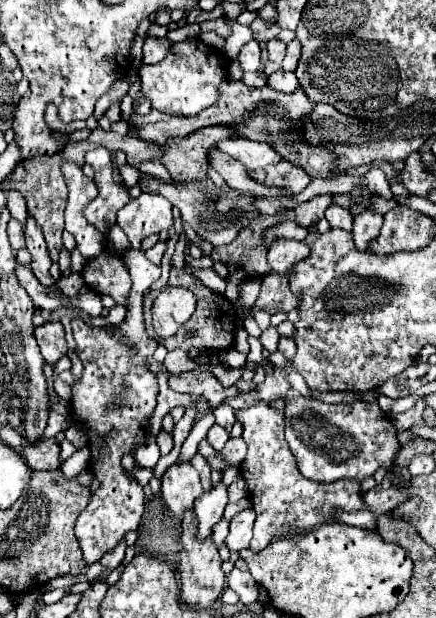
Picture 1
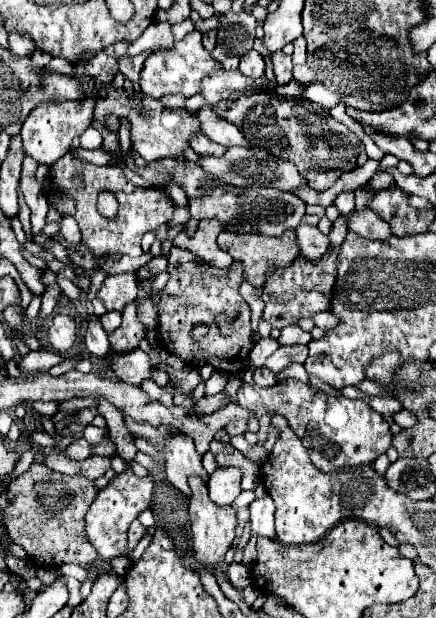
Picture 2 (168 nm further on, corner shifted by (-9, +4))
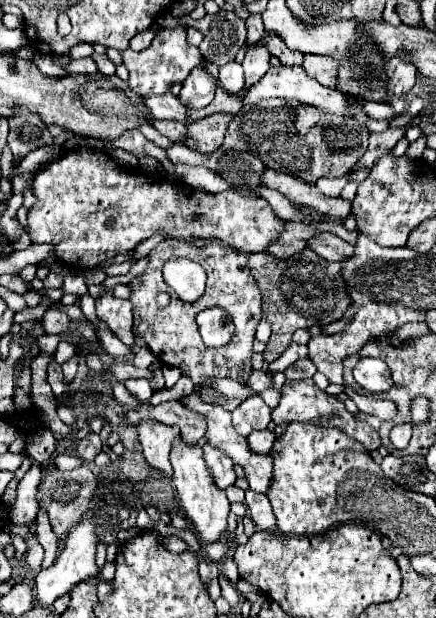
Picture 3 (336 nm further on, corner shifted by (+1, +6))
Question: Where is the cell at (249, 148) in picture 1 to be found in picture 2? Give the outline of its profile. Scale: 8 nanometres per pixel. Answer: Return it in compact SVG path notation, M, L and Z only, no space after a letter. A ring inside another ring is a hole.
M201 107L201 111L197 113L197 119L201 121L201 127L203 127L203 133L215 141L215 143L221 143L225 147L251 147L247 143L247 139L243 137L243 133L231 125L229 121L221 119L221 117L215 117L215 113L211 111L211 107Z

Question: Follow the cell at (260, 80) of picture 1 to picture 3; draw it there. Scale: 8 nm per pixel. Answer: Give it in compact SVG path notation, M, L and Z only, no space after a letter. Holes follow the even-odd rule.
M197 67L183 81L179 99L187 109L203 109L213 101L215 89L217 89L217 81L203 67Z

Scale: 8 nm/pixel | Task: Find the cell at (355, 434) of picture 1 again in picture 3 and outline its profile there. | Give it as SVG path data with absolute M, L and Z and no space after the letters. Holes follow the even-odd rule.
M301 379L301 381L285 381L283 389L281 389L281 403L279 407L271 413L273 421L277 425L281 423L293 423L293 421L303 421L303 423L317 423L323 427L339 427L341 431L345 431L349 437L361 441L369 451L377 449L381 445L379 433L377 429L369 427L365 421L357 421L353 413L349 413L343 405L343 401L339 397L331 397L323 391L317 389L317 385L313 383L313 379Z

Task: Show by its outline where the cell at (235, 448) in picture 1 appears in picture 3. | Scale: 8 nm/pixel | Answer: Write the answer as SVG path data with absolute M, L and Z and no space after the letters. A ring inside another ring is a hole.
M269 429L255 431L255 433L251 433L247 437L247 441L255 449L255 453L269 453L271 447L273 447L273 443L275 443L275 439L277 439L277 435L273 431L269 431Z

